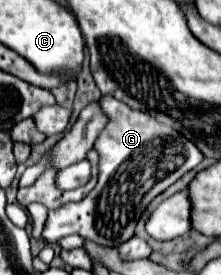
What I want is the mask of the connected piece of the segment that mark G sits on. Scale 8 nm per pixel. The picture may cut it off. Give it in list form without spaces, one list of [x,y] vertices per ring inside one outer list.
[[[108,95],[100,99],[100,105],[102,111],[108,113],[108,125],[94,143],[100,157],[98,183],[82,201],[66,203],[48,213],[42,231],[48,243],[78,233],[98,245],[118,247],[134,235],[134,227],[148,203],[204,159],[192,141],[184,139],[176,129],[158,123],[152,115],[136,111]]]

